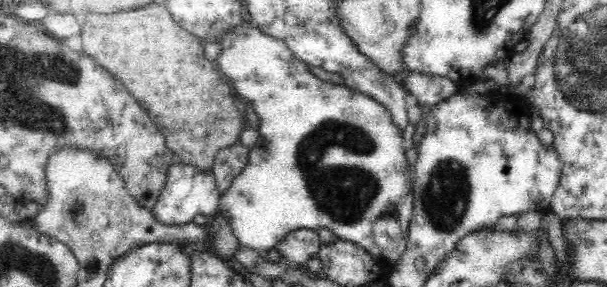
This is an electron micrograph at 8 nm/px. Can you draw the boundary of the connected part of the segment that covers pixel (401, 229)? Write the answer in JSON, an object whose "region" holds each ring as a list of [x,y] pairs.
{"region":[[[249,18],[245,19],[239,26],[234,31],[228,31],[228,33],[224,33],[220,37],[220,53],[215,59],[215,63],[219,65],[219,71],[230,80],[232,89],[240,97],[244,97],[244,99],[248,99],[252,103],[255,115],[260,118],[260,125],[257,129],[260,132],[259,138],[248,152],[248,163],[238,177],[234,179],[234,182],[230,184],[230,187],[221,194],[219,203],[218,214],[222,214],[232,226],[234,235],[239,241],[238,245],[266,252],[278,245],[290,231],[296,231],[296,229],[317,230],[326,227],[341,240],[356,244],[356,246],[366,250],[371,256],[382,258],[389,264],[398,261],[406,249],[409,223],[413,212],[411,188],[413,171],[406,160],[409,151],[404,145],[403,131],[394,125],[394,122],[390,119],[390,112],[382,104],[378,103],[378,100],[356,92],[348,88],[348,86],[331,84],[320,80],[308,70],[310,65],[294,56],[294,53],[290,51],[286,43],[262,33]]]}

